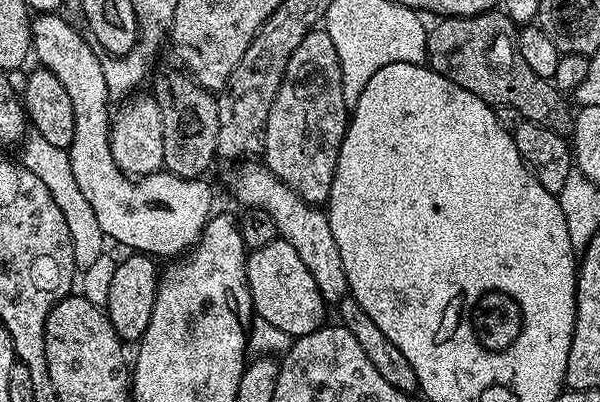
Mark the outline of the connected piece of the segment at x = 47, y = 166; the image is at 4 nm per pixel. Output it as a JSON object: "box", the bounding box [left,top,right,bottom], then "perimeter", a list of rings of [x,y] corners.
{"box":[21,126,105,273],"perimeter":[[[32,126],[26,129],[21,150],[23,150],[21,163],[47,186],[47,190],[51,190],[52,198],[63,211],[63,216],[67,220],[68,233],[71,234],[74,269],[78,273],[89,271],[98,262],[103,252],[105,237],[99,222],[96,221],[91,204],[83,197],[83,192],[79,190],[79,184],[75,181],[68,151],[44,140],[43,134]]]}

